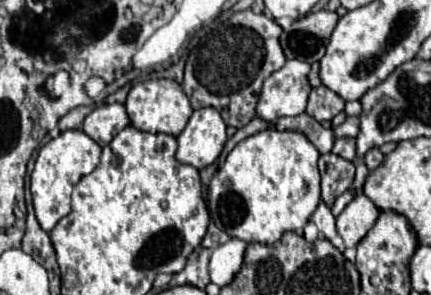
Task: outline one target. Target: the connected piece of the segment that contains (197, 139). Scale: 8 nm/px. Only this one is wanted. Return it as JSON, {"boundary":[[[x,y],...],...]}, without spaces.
{"boundary":[[[201,108],[193,112],[177,142],[177,160],[201,170],[219,158],[227,142],[227,126],[215,108]]]}

